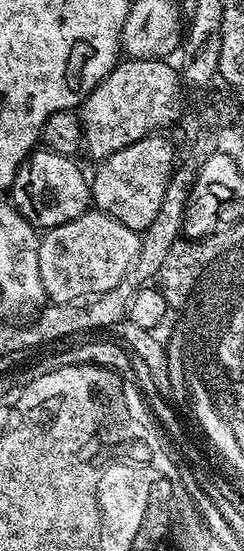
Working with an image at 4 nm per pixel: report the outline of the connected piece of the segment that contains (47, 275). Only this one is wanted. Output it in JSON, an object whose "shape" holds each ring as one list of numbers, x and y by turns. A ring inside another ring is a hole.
{"shape":[[88,210,71,222,46,229,39,241,41,283,46,299,53,304,73,305,90,301,122,282,136,265,136,257,136,232,98,210]]}

